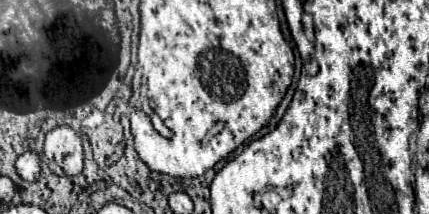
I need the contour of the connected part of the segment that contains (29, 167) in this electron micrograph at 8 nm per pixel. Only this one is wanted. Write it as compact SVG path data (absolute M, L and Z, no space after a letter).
M26 151L16 159L16 171L24 181L36 181L40 175L40 159L34 151Z

